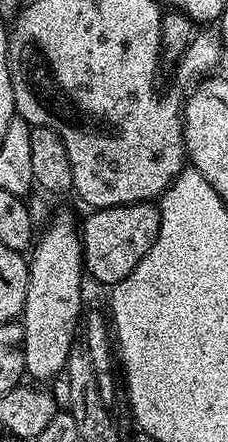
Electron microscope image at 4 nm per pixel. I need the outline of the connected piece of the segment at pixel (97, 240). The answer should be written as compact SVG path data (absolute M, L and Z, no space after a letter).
M137 201L131 205L117 205L116 207L90 211L90 214L86 217L86 222L81 222L80 225L82 259L85 272L89 276L91 273L100 284L106 285L105 287L119 285L128 275L132 275L136 263L140 263L140 259L144 259L144 255L148 255L152 243L156 243L156 235L160 231L161 218L161 208L157 204L148 201Z

